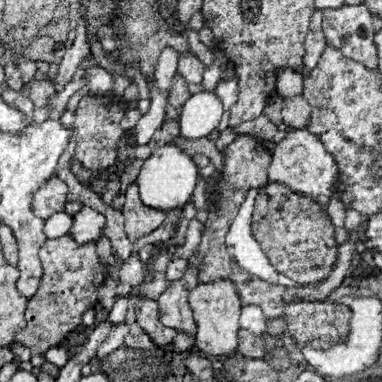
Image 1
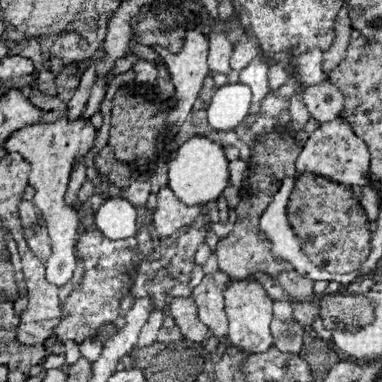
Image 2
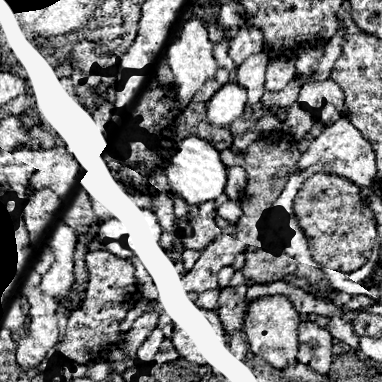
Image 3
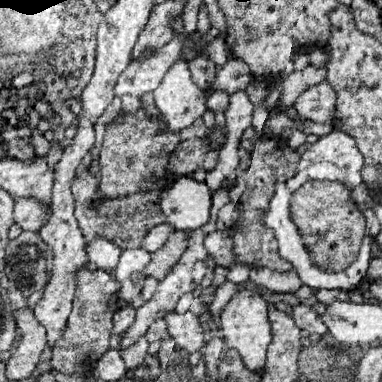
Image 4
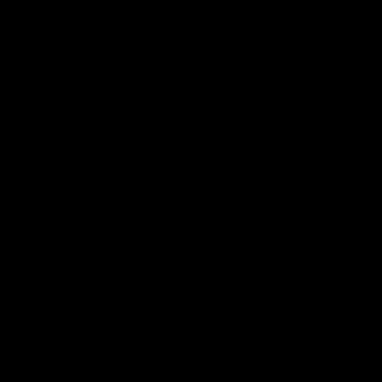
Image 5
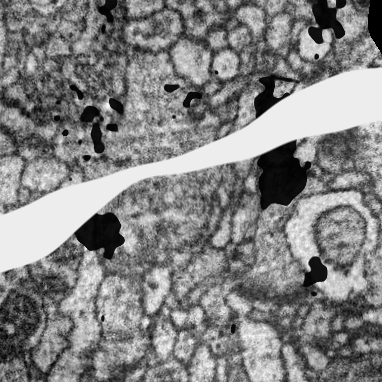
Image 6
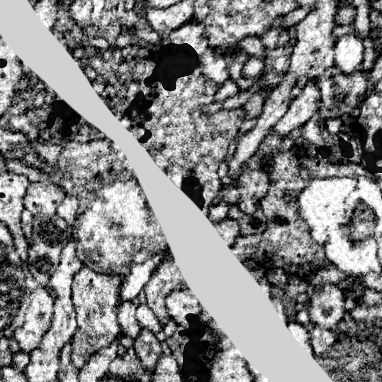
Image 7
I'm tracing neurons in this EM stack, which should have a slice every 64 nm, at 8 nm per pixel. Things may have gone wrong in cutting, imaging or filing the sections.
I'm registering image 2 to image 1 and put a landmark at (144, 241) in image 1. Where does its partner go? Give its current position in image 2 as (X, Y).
(174, 233)

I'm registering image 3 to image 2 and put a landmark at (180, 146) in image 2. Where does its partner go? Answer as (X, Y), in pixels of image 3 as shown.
(174, 142)

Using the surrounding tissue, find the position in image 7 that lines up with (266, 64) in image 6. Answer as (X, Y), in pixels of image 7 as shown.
(294, 71)

